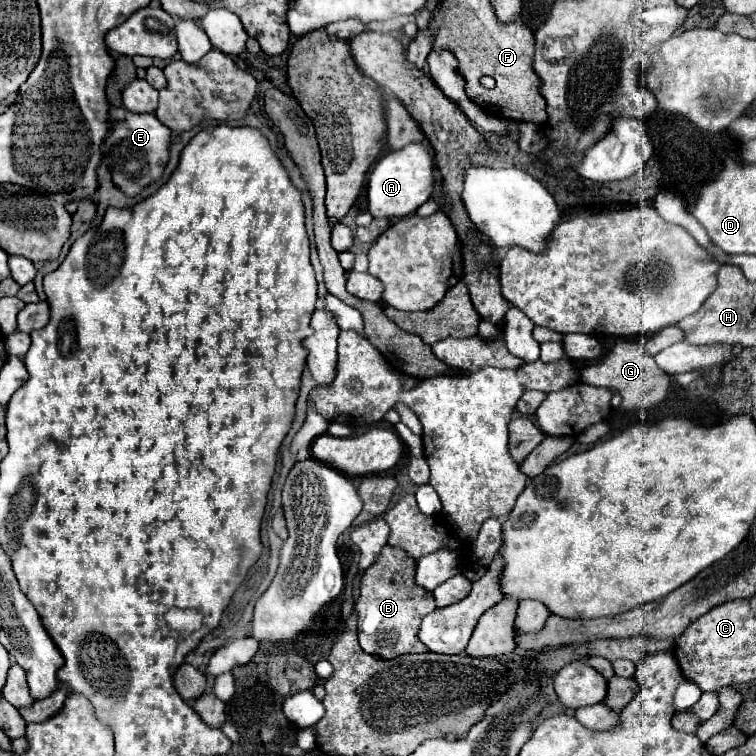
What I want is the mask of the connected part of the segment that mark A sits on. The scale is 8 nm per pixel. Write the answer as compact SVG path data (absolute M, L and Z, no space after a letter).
M411 142L401 150L393 150L383 156L369 174L367 196L369 212L373 218L403 218L413 214L421 204L425 204L435 186L435 158L429 142Z

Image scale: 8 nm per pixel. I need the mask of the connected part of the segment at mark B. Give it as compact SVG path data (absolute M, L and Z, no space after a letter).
M387 544L379 560L365 570L355 612L359 614L359 644L367 654L389 660L401 654L427 652L425 644L417 640L417 630L423 616L435 610L435 598L433 592L415 584L415 564L405 550Z

